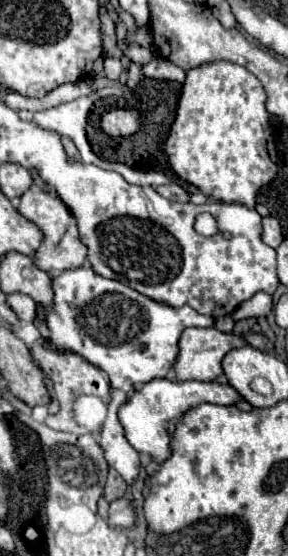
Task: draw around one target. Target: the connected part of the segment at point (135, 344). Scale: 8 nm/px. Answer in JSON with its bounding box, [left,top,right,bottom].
[45,265,213,485]

